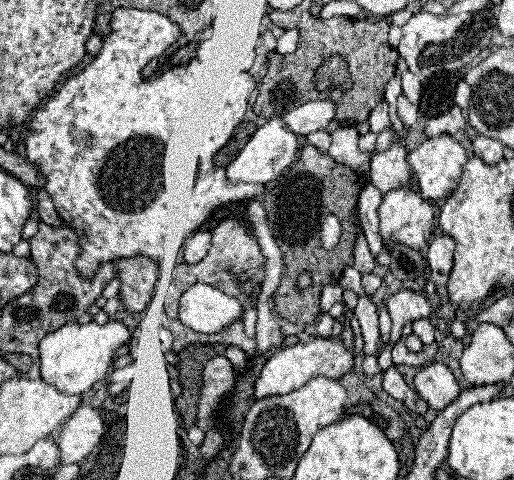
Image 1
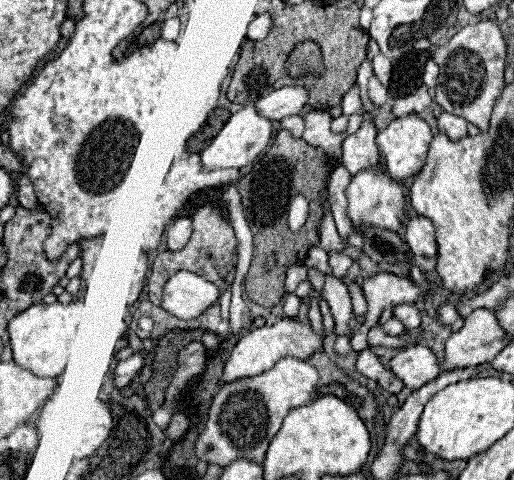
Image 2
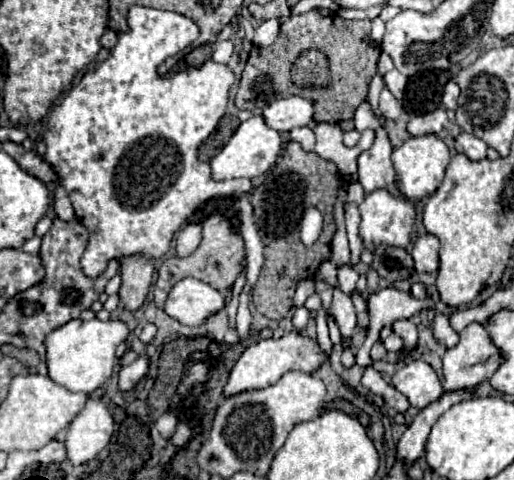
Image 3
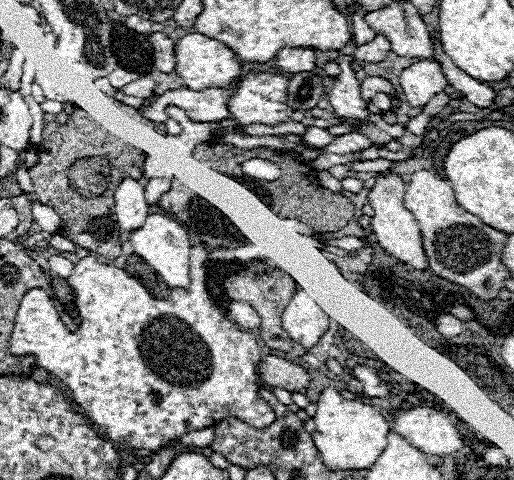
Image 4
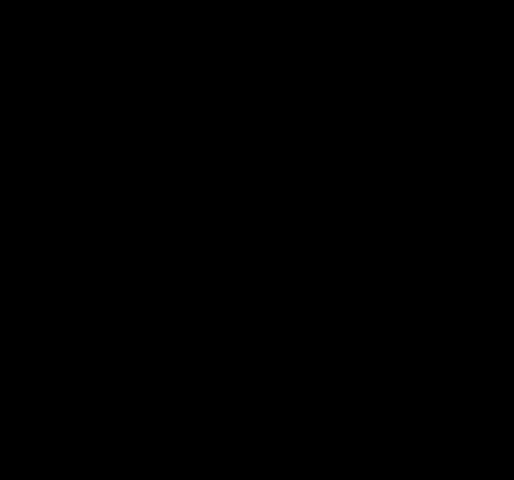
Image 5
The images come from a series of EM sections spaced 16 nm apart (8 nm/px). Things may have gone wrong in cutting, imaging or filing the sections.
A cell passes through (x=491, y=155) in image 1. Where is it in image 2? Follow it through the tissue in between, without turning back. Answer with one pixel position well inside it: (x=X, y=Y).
(x=455, y=128)

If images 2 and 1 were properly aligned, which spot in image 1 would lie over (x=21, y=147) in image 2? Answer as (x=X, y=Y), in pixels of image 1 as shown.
(x=37, y=160)

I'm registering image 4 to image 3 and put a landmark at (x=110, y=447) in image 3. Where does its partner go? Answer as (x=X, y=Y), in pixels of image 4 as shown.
(x=446, y=410)

